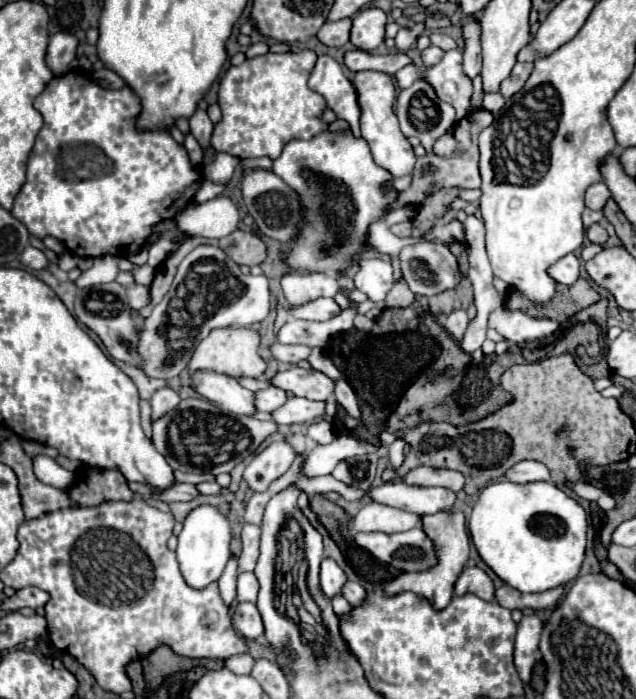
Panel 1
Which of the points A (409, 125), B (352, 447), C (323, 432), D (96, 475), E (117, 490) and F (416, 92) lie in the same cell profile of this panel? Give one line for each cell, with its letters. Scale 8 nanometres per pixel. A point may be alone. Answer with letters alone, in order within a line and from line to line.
A F
B
C
D E

